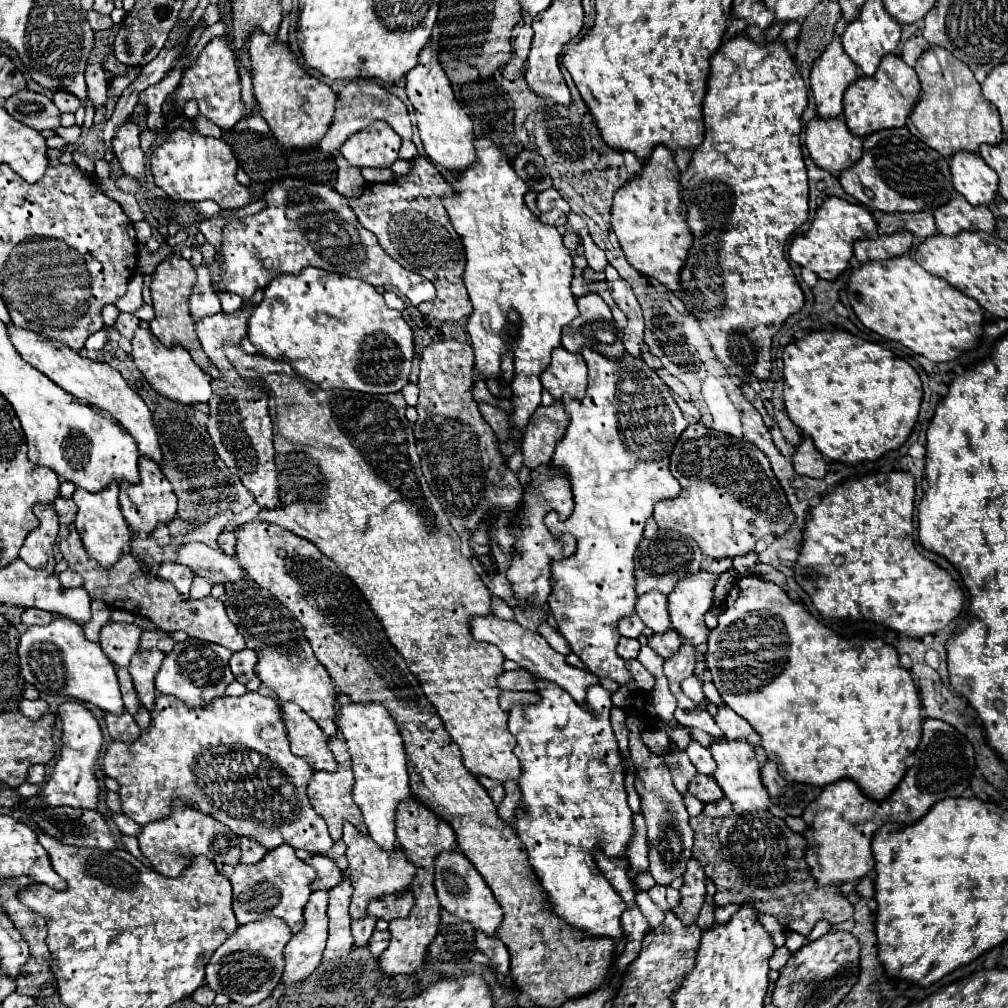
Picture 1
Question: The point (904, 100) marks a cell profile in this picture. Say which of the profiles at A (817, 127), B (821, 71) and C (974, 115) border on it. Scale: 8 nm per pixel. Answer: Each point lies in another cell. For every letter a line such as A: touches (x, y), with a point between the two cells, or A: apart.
A: touches (849, 129)
B: touches (843, 96)
C: touches (918, 95)

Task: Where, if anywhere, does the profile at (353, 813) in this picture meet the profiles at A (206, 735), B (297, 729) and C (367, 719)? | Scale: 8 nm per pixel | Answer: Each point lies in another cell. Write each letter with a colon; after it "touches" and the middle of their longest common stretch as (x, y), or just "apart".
A: touches (315, 810)
B: touches (332, 756)
C: touches (353, 779)

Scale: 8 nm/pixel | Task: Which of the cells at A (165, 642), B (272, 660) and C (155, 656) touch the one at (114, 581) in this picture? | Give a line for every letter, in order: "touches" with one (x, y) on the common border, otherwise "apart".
A: touches (165, 630)
B: touches (234, 623)
C: apart

